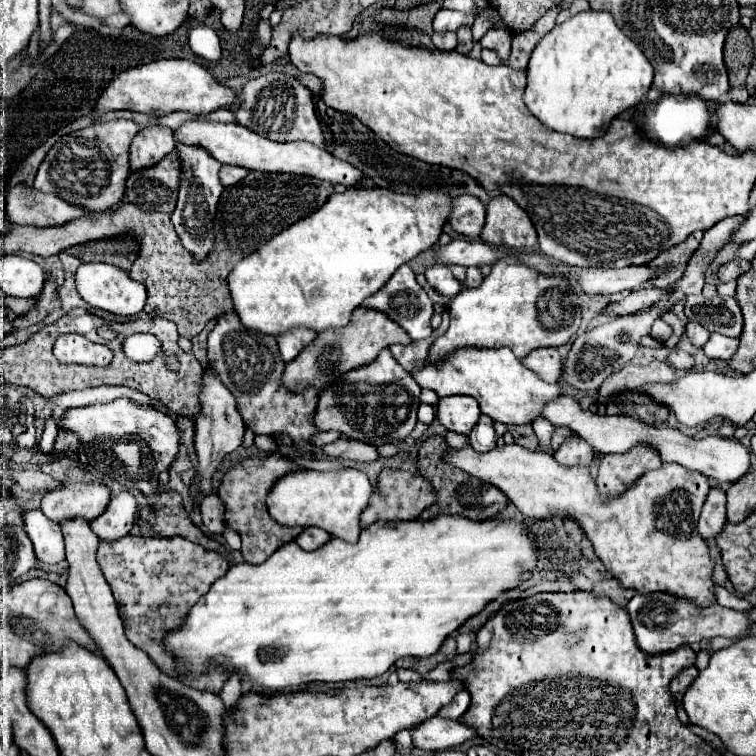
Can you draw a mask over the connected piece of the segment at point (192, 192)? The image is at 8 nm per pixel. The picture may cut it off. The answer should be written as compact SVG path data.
M176 143L176 151L180 157L180 191L178 191L178 203L172 213L172 223L176 227L176 233L182 241L182 245L196 255L196 259L204 259L214 243L212 233L212 221L216 215L216 205L222 193L222 183L218 179L218 169L222 167L210 153L206 153L204 147L198 145L186 145Z

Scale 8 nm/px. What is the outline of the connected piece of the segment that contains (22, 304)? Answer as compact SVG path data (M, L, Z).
M6 297L6 303L8 303L8 307L14 313L24 313L26 309L32 309L34 303L28 303L28 301L34 301L34 299L14 299L14 297Z

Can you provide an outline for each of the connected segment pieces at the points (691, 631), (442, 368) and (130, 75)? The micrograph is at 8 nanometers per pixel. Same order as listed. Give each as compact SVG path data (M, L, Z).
M660 591L634 595L626 609L632 615L630 619L632 619L638 647L650 655L668 653L668 651L678 649L680 645L692 645L692 643L700 643L702 639L712 639L712 637L740 639L748 635L750 627L754 625L754 621L748 617L746 611L734 611L718 603L712 603L710 607L698 607L696 603L688 599L682 599L670 593L660 593Z
M508 347L502 349L460 349L450 359L414 371L414 381L420 387L436 391L440 397L446 395L470 395L478 401L484 415L492 421L506 425L532 425L542 417L542 411L548 401L562 397L562 387L558 383L546 383L534 371L522 365L520 359Z
M156 59L154 63L144 63L142 67L130 67L106 83L102 97L98 97L96 113L128 109L146 115L168 115L172 111L190 113L210 113L224 105L234 103L234 91L218 83L202 65L188 59Z

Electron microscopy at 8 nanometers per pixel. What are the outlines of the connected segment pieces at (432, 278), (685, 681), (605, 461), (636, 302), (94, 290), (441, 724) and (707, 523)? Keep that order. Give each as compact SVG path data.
M434 265L434 267L428 267L424 275L428 279L428 285L444 297L454 297L462 289L462 283L450 273L448 267Z
M688 667L684 669L672 683L670 683L670 691L672 695L678 695L678 693L684 693L684 689L698 677L698 669L696 667Z
M636 443L626 453L608 453L600 459L598 469L598 491L602 495L618 495L628 485L632 485L644 471L658 469L662 459L658 459L658 451L654 447L646 447L644 443Z
M672 285L658 289L658 287L648 287L648 289L638 289L632 291L628 297L624 297L620 303L610 303L608 307L604 307L604 311L612 311L612 313L636 313L640 309L646 309L654 303L658 303L658 299L664 299L666 295L670 295Z
M82 263L76 273L76 289L90 307L104 309L114 315L132 317L132 315L140 313L146 303L146 287L142 283L130 279L126 271L122 271L114 265L106 265L106 263Z
M440 715L412 729L414 745L422 751L434 751L434 753L456 749L458 745L462 745L464 741L476 735L478 733L474 727L466 727L464 723L442 719Z
M712 489L702 507L698 521L698 533L704 541L718 537L726 523L726 493L722 489Z

